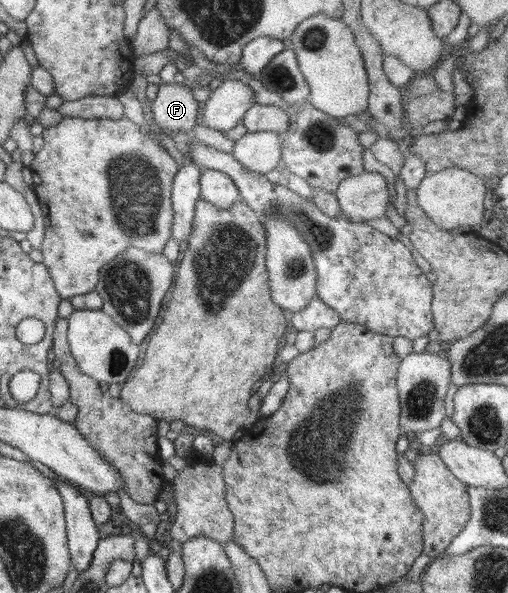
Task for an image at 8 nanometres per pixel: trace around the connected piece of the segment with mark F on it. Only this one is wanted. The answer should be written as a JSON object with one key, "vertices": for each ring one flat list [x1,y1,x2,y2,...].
{"vertices":[[161,84,156,99,151,102,156,129,191,134,197,125,197,102,187,84]]}

